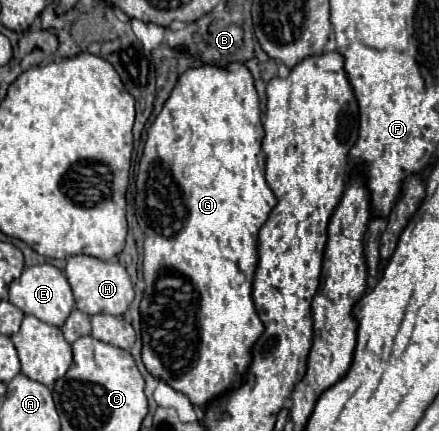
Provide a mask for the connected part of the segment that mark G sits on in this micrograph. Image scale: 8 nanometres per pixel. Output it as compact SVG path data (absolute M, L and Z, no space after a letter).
M230 64L228 70L220 70L216 66L200 66L180 76L162 112L158 114L152 128L148 130L148 140L144 144L144 154L140 160L140 172L136 176L136 218L140 228L144 228L144 236L146 236L144 260L142 260L146 290L140 304L142 360L146 370L154 378L166 382L176 392L186 394L190 402L200 408L206 402L210 402L210 398L216 398L218 394L226 394L230 386L238 386L238 382L242 382L242 374L246 374L246 366L250 366L250 350L264 332L262 320L258 318L258 312L252 302L252 282L258 266L258 232L266 224L266 218L270 216L272 208L276 206L276 196L272 194L264 178L266 158L262 156L262 138L264 138L264 128L262 128L262 116L260 116L260 102L258 102L258 94L250 72L242 64Z

